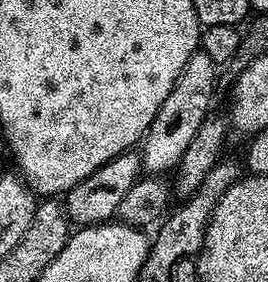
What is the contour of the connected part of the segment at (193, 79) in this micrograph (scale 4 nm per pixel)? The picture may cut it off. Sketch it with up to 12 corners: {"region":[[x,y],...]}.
{"region":[[218,64],[183,65],[139,144],[150,176],[172,172],[211,113]]}

